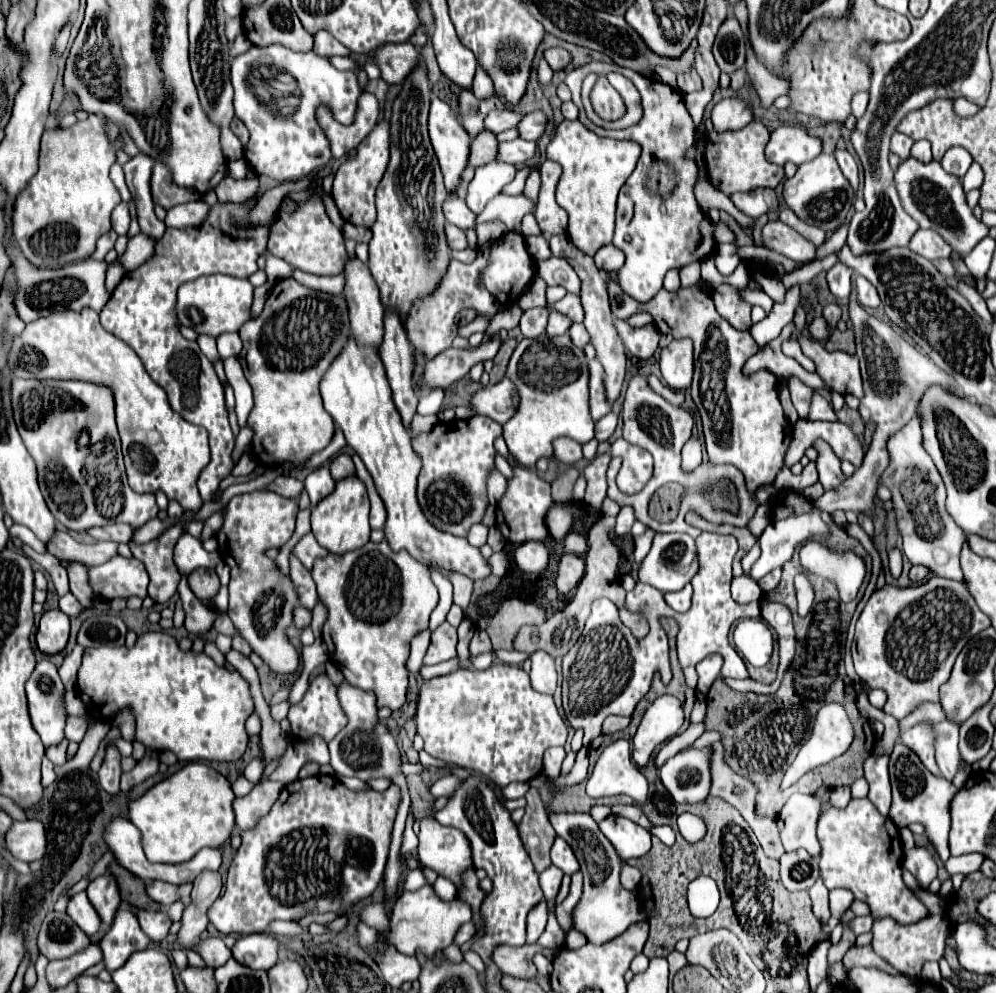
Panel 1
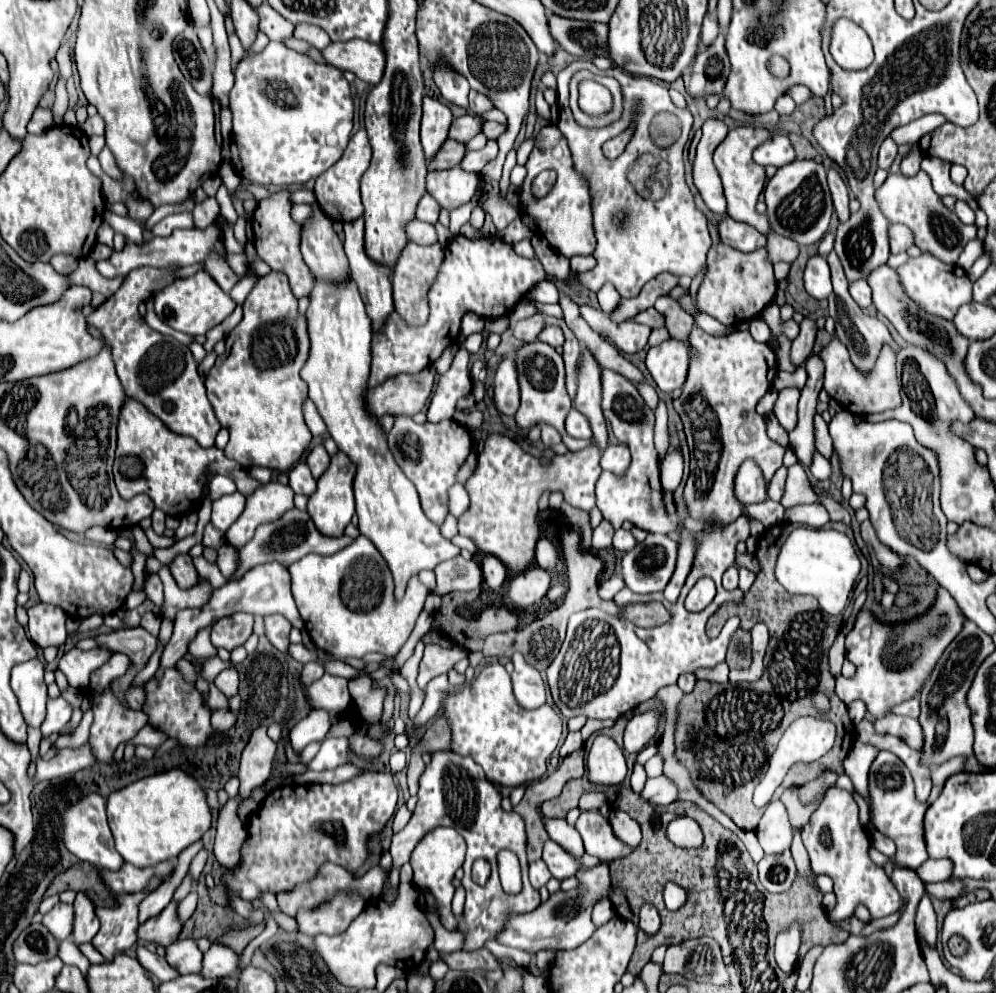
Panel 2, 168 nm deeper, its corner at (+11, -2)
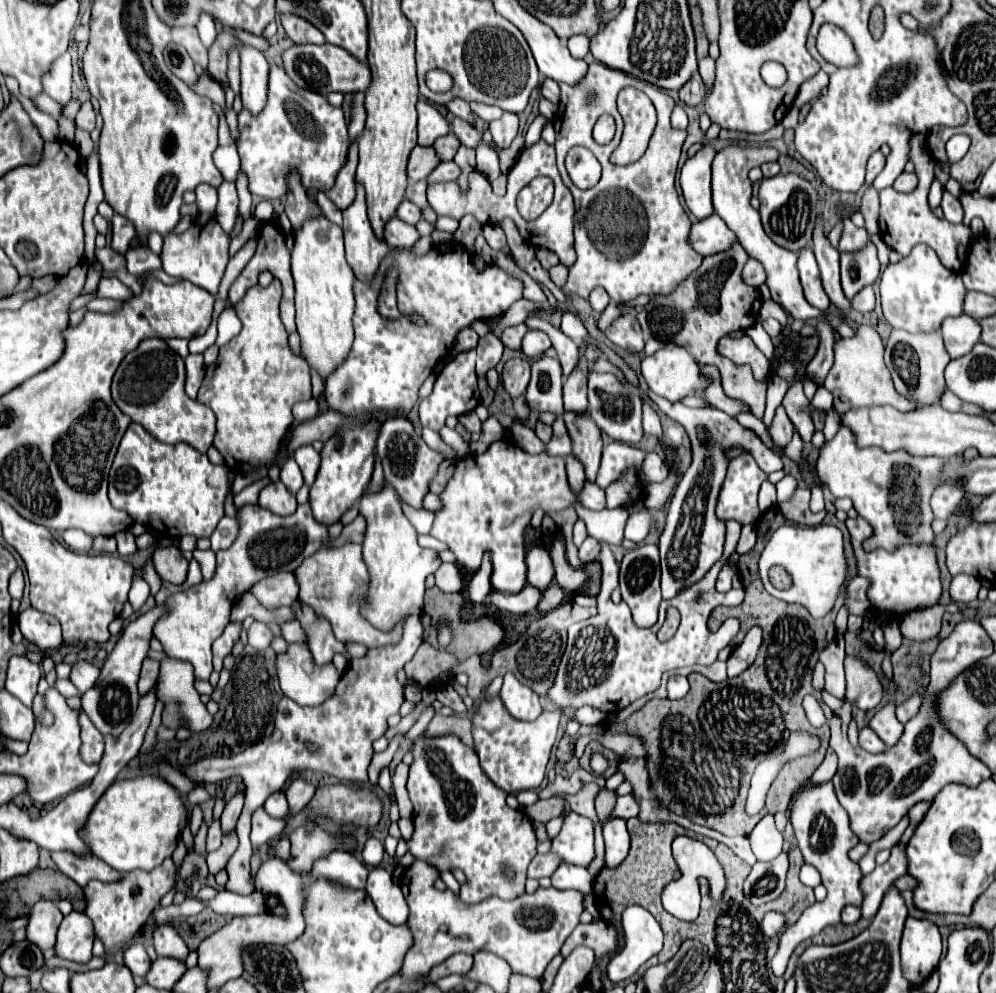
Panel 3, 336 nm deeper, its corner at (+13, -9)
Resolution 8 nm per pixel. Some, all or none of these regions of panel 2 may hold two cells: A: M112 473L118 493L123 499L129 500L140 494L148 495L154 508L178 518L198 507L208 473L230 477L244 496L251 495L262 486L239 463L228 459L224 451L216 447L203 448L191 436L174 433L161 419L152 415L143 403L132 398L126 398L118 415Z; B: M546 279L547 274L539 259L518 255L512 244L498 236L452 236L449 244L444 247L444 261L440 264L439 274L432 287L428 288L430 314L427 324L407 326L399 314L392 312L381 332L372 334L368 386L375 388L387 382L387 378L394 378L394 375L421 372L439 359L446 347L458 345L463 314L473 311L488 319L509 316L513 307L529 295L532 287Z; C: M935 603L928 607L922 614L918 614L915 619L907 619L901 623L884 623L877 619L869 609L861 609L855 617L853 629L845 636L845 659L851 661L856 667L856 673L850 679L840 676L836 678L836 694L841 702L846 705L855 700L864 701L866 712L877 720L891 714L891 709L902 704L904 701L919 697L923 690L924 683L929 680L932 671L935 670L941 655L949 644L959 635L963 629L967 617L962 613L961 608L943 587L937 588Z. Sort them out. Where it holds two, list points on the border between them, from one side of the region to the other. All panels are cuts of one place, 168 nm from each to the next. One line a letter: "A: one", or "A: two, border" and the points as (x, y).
A: one
B: one
C: one

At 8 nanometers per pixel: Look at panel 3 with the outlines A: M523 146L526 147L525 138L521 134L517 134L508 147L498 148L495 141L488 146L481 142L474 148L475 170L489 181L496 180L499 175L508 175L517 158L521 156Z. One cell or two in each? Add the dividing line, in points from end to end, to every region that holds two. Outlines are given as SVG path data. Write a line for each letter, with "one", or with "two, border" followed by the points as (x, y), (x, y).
A: two, border (487, 146), (495, 153), (502, 174)

